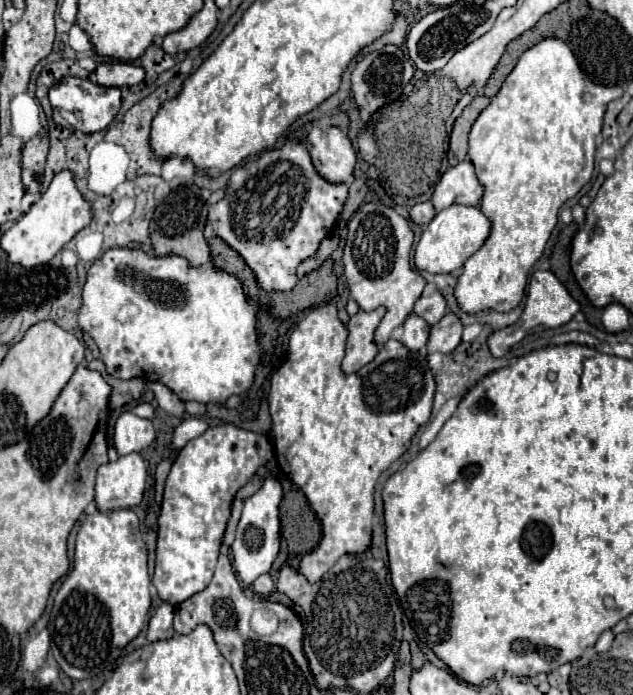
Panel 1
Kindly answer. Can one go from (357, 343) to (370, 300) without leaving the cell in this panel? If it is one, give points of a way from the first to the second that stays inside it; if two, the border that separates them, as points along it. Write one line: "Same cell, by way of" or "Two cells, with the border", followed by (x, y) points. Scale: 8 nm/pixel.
Two cells, with the border (360, 311), (372, 311), (377, 310), (379, 307), (386, 307), (386, 315), (382, 318), (374, 336), (376, 344), (380, 346)

